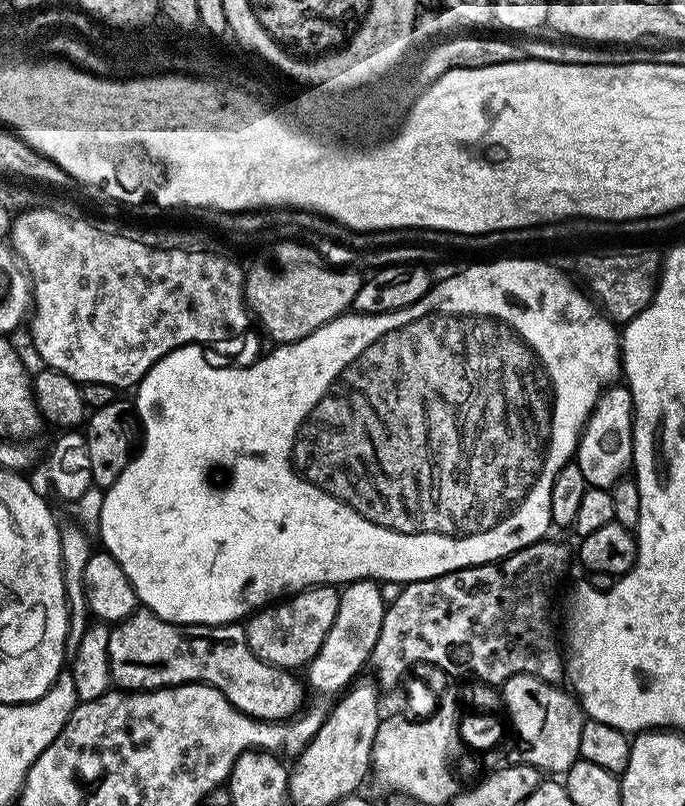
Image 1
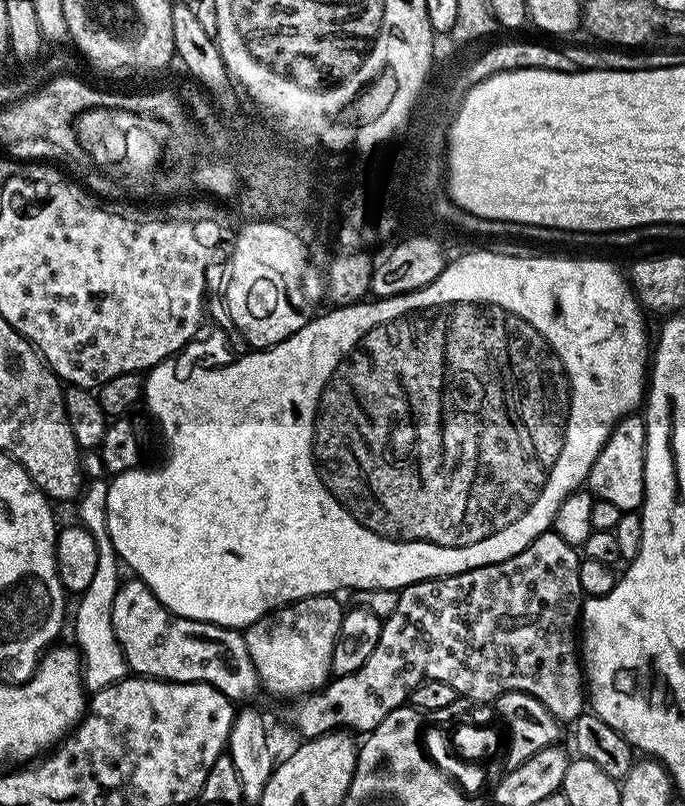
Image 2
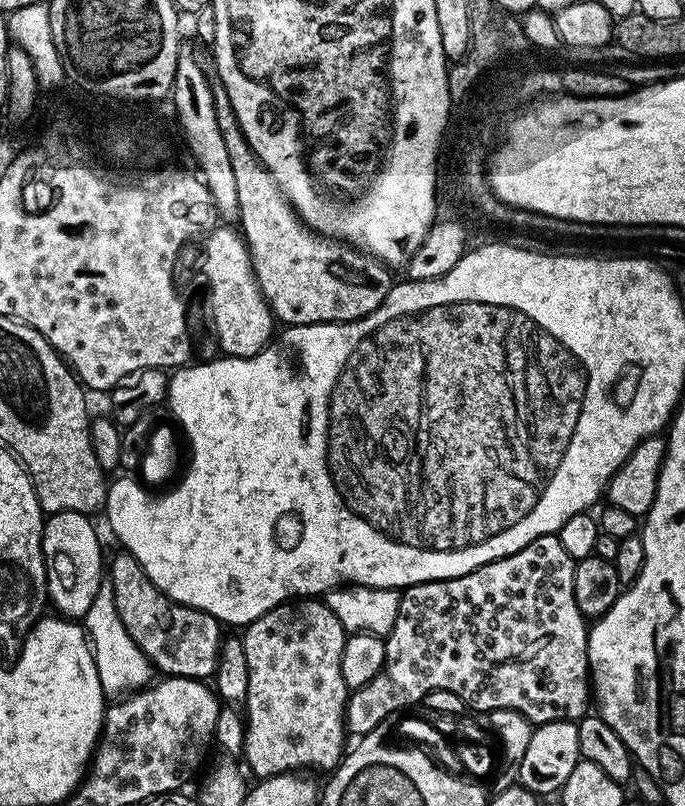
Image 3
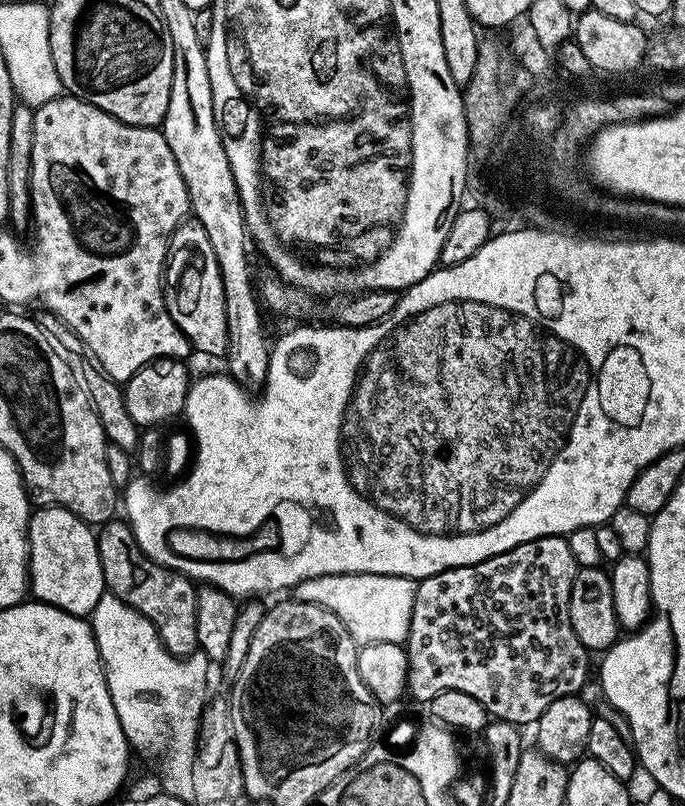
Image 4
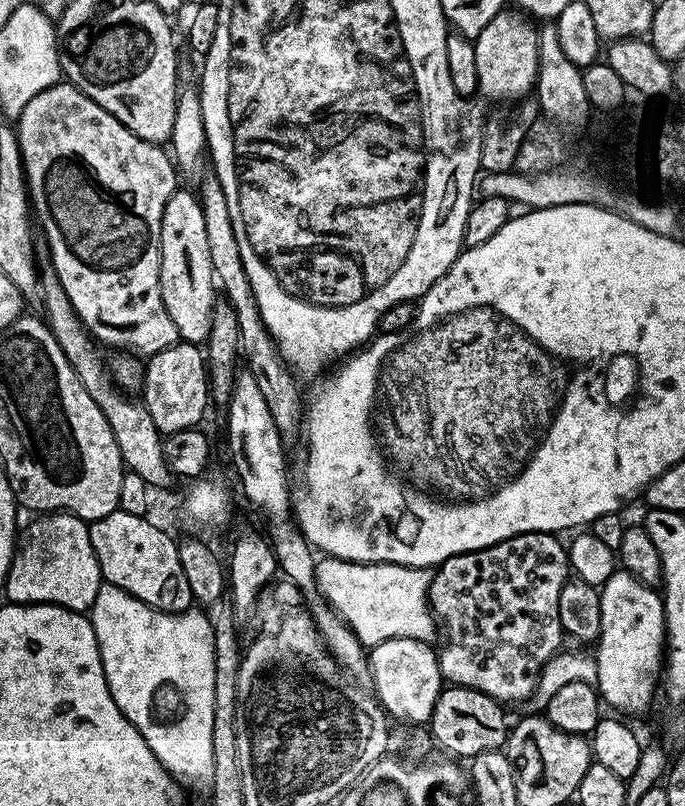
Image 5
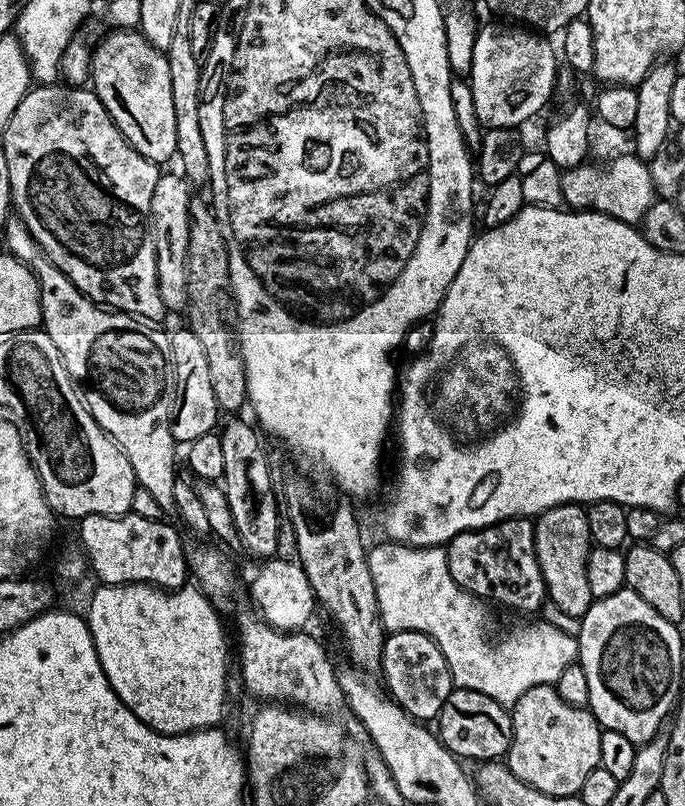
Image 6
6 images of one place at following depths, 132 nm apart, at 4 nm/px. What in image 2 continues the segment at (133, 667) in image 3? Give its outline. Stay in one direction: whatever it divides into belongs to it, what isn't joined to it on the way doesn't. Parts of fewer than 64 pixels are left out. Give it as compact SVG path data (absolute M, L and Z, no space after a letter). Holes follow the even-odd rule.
M91 479L85 485L76 504L78 506L77 521L93 536L97 548L94 578L78 596L80 605L76 608L76 641L74 641L82 661L84 686L89 693L102 690L111 684L117 684L119 680L129 675L128 663L122 654L122 646L118 646L118 638L114 634L112 625L114 594L120 588L122 575L120 576L121 565L118 563L114 550L114 542L110 542L108 515L106 514L108 485L105 479Z

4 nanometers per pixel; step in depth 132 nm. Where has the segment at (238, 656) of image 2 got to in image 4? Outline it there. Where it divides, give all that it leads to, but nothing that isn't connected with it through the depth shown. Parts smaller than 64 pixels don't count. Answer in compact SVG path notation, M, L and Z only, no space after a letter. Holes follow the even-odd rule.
M123 519L109 520L99 529L96 540L107 591L126 602L126 606L138 610L138 614L155 626L158 638L171 656L190 656L197 651L197 585L181 572L173 572L171 568L163 568L151 560L140 549L131 528Z

